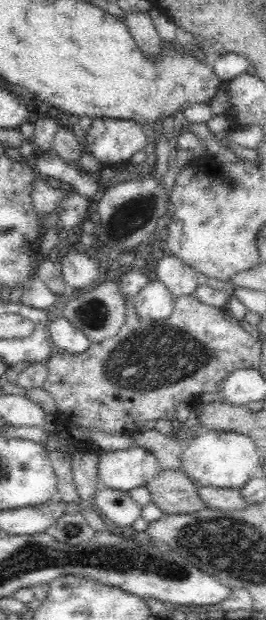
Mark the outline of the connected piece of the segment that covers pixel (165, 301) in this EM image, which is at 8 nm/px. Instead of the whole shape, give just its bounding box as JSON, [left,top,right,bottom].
[134,277,174,319]

